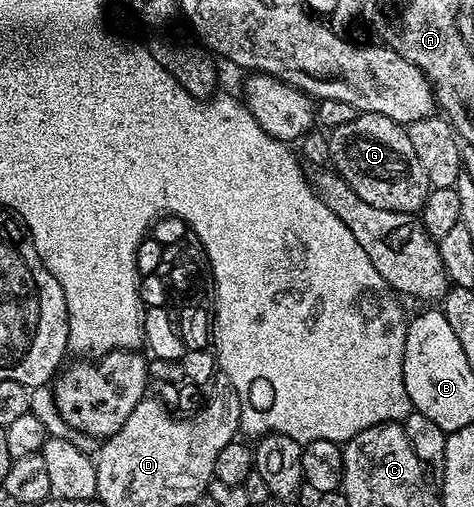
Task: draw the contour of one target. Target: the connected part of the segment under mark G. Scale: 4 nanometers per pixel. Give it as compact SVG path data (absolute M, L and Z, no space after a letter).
M358 113L351 124L339 124L328 135L331 166L360 199L375 208L416 215L430 192L427 172L411 148L409 131L387 116Z

